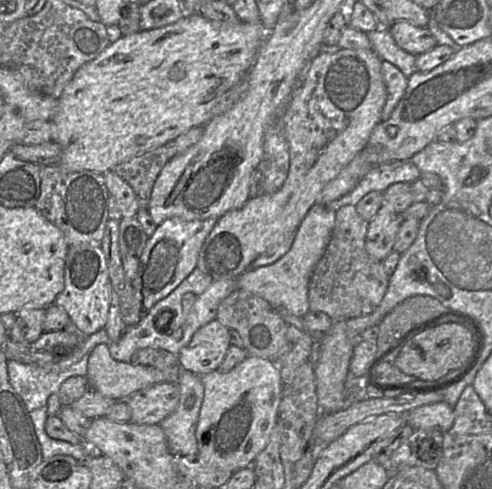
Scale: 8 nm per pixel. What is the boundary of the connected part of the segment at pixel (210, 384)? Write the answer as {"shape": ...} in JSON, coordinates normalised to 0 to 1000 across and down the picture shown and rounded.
{"shape":[[[510,724],[463,761],[407,767],[415,791],[398,869],[402,930],[425,953],[476,967],[508,955],[543,910],[561,865],[573,777],[557,742]]]}

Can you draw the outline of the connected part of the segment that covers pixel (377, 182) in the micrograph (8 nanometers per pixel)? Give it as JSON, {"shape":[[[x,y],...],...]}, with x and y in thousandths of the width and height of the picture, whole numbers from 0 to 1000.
{"shape":[[[835,329],[764,339],[730,370],[715,391],[665,421],[681,431],[701,419],[724,421],[752,393],[780,393],[805,374],[839,374],[854,364],[856,354],[858,350]]]}

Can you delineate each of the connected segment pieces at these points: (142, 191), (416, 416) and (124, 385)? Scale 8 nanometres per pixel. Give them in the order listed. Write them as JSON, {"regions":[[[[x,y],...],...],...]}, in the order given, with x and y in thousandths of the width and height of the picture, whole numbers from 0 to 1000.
{"regions":[[[[354,286],[289,317],[268,321],[224,350],[242,358],[272,389],[285,427],[297,427],[317,364],[335,335],[358,317]]],[[[896,820],[858,828],[825,845],[825,865],[841,877],[909,883],[923,863],[923,832]]],[[[217,703],[187,714],[173,771],[183,796],[234,820],[254,818],[272,802],[337,781],[333,763],[315,751],[230,734]]]]}

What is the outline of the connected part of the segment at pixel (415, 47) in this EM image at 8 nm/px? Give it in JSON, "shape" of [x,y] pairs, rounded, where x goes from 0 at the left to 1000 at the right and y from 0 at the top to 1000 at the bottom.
{"shape":[[[807,43],[789,63],[813,98],[843,115],[890,94],[886,78],[868,55],[848,55],[825,43]]]}

